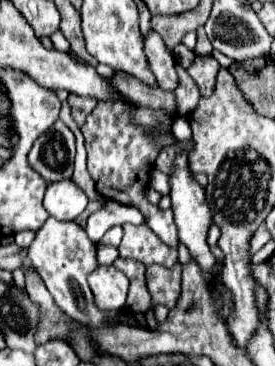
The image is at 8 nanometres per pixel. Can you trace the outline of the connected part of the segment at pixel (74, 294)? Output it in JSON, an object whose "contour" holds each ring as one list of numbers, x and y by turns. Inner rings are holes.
{"contour":[[48,218,40,230,36,230,36,236,28,248,28,260,40,274,44,286,52,294,54,302,64,310,72,320,90,324,90,328,102,328,102,326,114,326,114,318,118,312,102,312,94,306,92,292,88,288,86,276,98,268,96,262,96,244,88,240,86,230,76,222,60,222,56,218]]}

